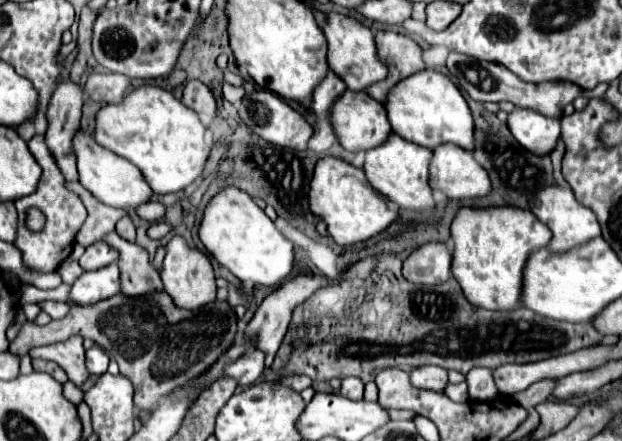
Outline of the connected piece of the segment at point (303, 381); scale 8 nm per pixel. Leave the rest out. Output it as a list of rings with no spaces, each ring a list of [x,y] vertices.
[[[290,376],[290,378],[282,378],[280,380],[284,386],[290,386],[294,388],[296,392],[302,392],[304,388],[308,388],[312,384],[312,380],[308,376]]]

